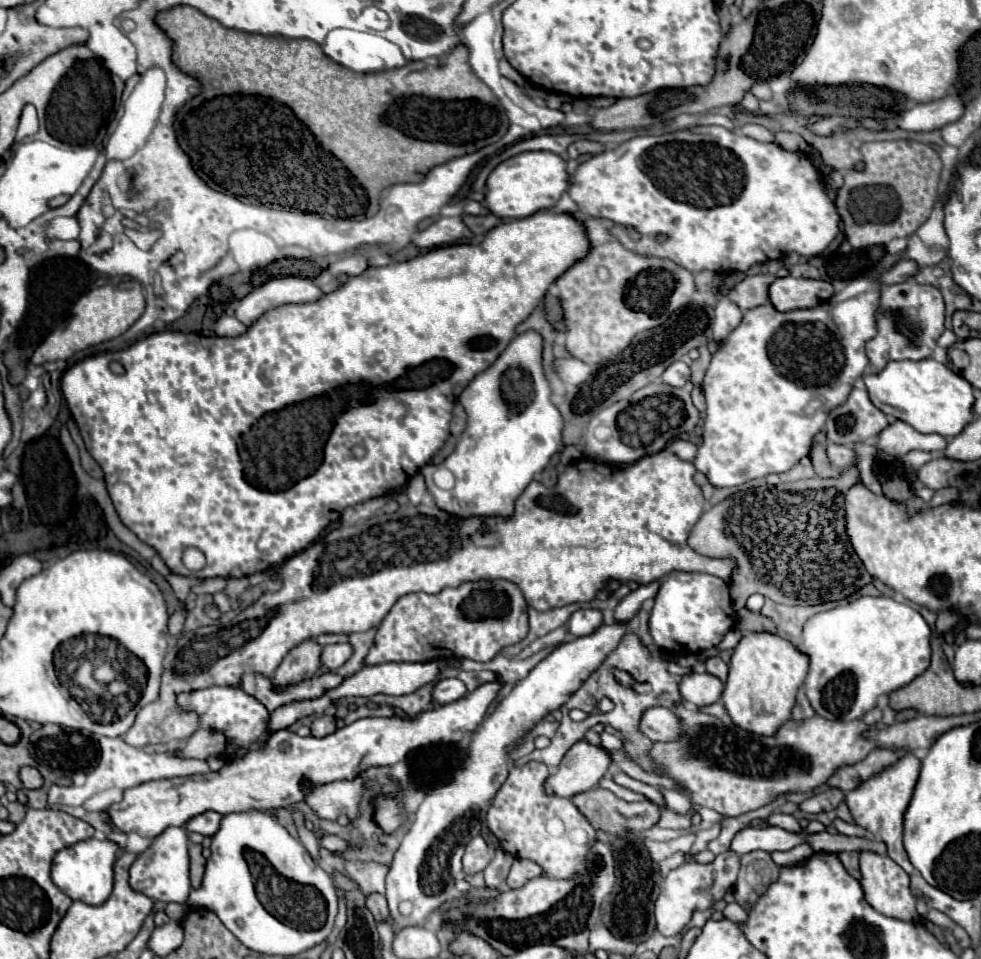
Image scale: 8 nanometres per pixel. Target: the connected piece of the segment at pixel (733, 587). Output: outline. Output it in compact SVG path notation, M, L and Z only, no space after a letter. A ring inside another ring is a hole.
M854 466L842 472L840 478L806 478L798 482L736 492L700 516L690 532L688 544L702 556L730 558L736 562L730 580L730 596L736 610L742 610L746 598L754 592L774 600L776 604L788 606L844 600L872 582L872 576L868 578L862 560L856 552L852 552L852 544L846 534L844 496L858 480L860 472Z

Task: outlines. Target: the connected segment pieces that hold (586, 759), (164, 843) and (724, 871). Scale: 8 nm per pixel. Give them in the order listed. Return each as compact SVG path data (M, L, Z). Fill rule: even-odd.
M580 740L566 752L556 774L548 776L548 780L544 782L544 790L550 796L572 798L598 786L608 768L610 756L604 752L604 748Z
M168 828L162 832L148 850L144 850L130 868L130 886L136 892L143 893L160 902L178 902L186 904L190 894L188 878L188 832L184 828Z
M732 850L718 854L714 858L714 862L708 864L700 864L700 862L686 862L680 868L672 870L660 890L660 896L656 900L656 930L662 932L664 936L676 936L680 934L690 918L694 910L706 910L710 908L716 900L722 900L728 892L732 892L734 884L736 884L736 876L738 876L738 868L740 868L740 856Z

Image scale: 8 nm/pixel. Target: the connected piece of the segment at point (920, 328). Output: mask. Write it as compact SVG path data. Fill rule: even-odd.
M914 278L882 288L878 310L878 334L870 342L870 368L880 372L888 360L922 360L932 356L936 340L944 332L944 300L938 288L918 284Z

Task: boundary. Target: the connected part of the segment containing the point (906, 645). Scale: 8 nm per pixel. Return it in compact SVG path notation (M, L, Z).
M864 596L846 606L838 606L828 612L812 616L802 630L798 650L808 656L810 670L806 676L806 696L814 712L826 720L858 720L878 704L880 696L910 684L930 666L930 628L916 608L910 604L898 604L888 596Z

